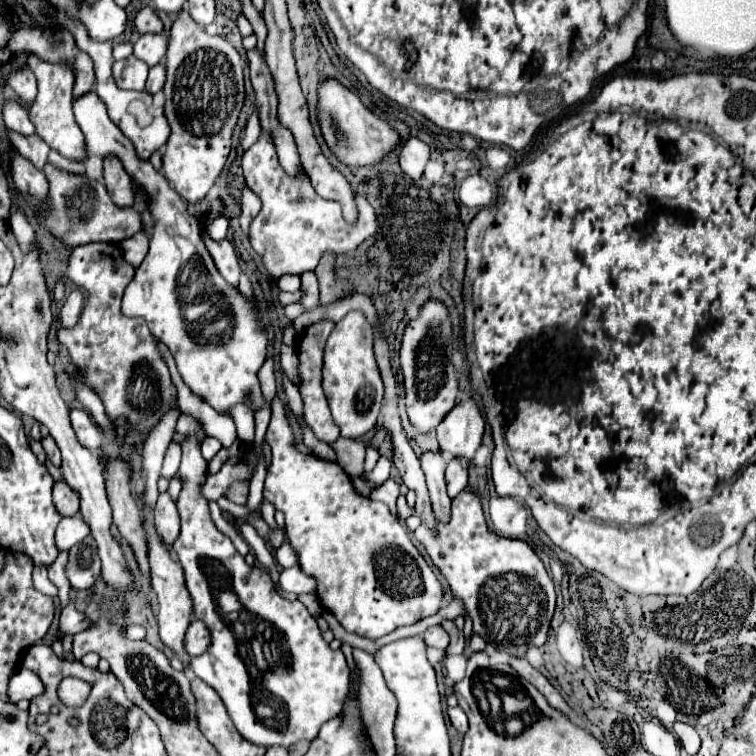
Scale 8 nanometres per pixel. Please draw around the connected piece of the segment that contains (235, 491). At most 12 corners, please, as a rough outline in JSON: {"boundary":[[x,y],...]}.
{"boundary":[[248,483],[232,485],[226,497],[238,505],[246,503]]}

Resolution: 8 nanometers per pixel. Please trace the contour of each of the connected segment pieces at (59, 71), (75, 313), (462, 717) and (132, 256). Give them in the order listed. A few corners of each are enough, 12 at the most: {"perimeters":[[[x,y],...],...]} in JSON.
{"perimeters":[[[28,53],[38,81],[36,133],[70,159],[86,159],[72,113],[76,71]],[[70,291],[60,309],[60,327],[72,329],[78,323],[84,297]],[[460,707],[448,709],[452,725],[464,735],[468,717]],[[144,233],[122,241],[124,259],[138,267],[148,253]]]}

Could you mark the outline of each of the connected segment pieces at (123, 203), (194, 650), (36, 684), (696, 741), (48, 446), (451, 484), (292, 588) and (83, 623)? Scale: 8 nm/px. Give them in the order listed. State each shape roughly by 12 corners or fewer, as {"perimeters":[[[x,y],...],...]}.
{"perimeters":[[[104,159],[104,181],[118,207],[132,207],[134,185],[122,163]],[[202,621],[190,623],[184,645],[190,657],[210,647],[210,631]],[[20,667],[10,677],[8,699],[32,699],[44,693],[36,673]],[[674,723],[674,733],[688,751],[698,753],[700,737],[694,727]],[[44,437],[40,443],[50,461],[58,467],[60,449],[52,437]],[[452,457],[446,467],[448,495],[468,485],[466,461]],[[300,565],[282,569],[280,585],[288,593],[316,595],[314,577]],[[74,599],[62,609],[58,631],[78,633],[94,621],[76,611]]]}

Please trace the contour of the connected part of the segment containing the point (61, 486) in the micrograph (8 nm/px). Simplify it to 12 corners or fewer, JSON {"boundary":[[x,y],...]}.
{"boundary":[[54,483],[54,505],[60,515],[78,513],[78,493]]}

